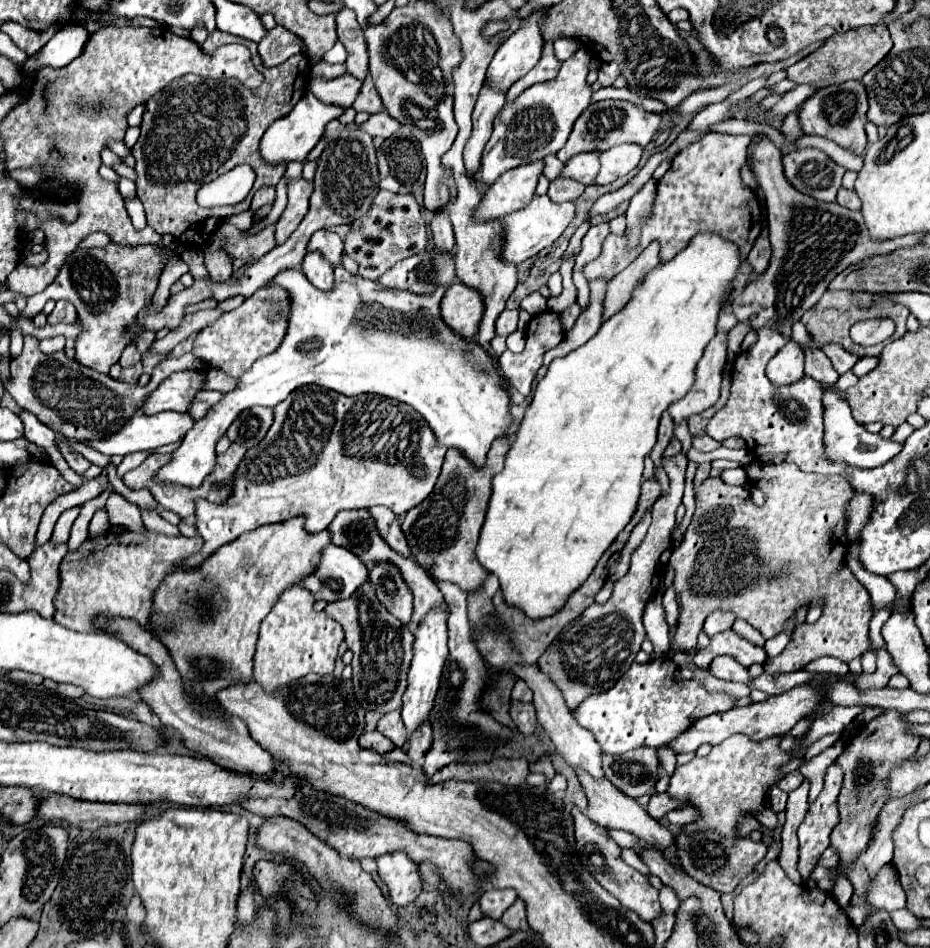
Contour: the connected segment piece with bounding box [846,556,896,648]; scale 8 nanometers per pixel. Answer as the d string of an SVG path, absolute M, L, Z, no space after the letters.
M848 556L846 558L846 564L848 568L854 572L857 580L860 580L860 584L866 588L869 592L874 609L874 617L870 622L869 638L874 648L882 648L884 646L884 639L881 635L881 628L884 622L891 615L891 605L895 599L896 590L890 584L888 578L882 578L882 576L874 576L870 572L866 572L856 556Z

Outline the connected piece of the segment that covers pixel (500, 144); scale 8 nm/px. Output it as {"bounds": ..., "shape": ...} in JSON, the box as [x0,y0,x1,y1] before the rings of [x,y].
{"bounds":[480,52,592,186],"shape":[[[588,52],[572,54],[566,62],[562,62],[560,72],[554,80],[534,84],[526,88],[518,96],[518,100],[504,104],[494,120],[492,136],[482,154],[480,178],[484,184],[490,186],[506,170],[542,160],[548,154],[556,154],[566,144],[572,124],[590,106],[592,88],[586,82],[590,60],[592,56]]]}

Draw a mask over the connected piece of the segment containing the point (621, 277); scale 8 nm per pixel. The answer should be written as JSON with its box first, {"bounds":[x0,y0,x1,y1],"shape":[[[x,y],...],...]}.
{"bounds":[604,242,660,322],"shape":[[[652,242],[626,270],[608,282],[608,292],[604,296],[604,322],[620,312],[630,300],[636,284],[660,264],[658,242]]]}

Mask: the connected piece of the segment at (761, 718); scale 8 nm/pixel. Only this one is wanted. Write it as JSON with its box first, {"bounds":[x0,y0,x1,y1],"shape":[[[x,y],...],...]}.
{"bounds":[668,682,824,754],"shape":[[[814,682],[812,684],[802,684],[802,686],[792,688],[786,694],[772,696],[766,702],[756,702],[756,704],[750,704],[746,708],[732,708],[728,712],[722,712],[722,714],[718,712],[718,714],[706,716],[706,718],[694,722],[684,734],[680,734],[668,746],[676,754],[686,754],[686,752],[696,752],[702,744],[716,746],[732,734],[746,734],[750,740],[764,740],[768,736],[780,736],[780,734],[786,734],[788,730],[792,730],[798,720],[802,720],[808,712],[814,710],[814,706],[822,704],[822,696],[824,696],[824,692],[820,690],[818,684],[814,684]]]}

